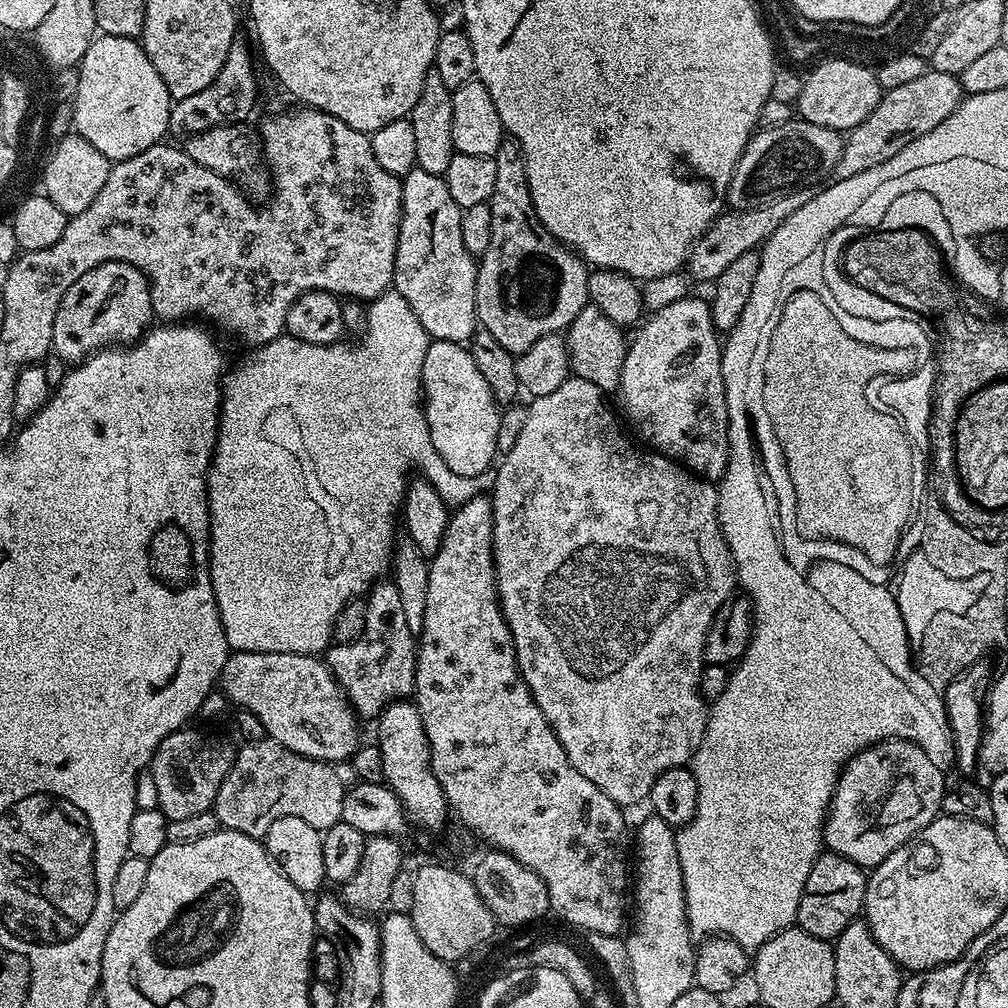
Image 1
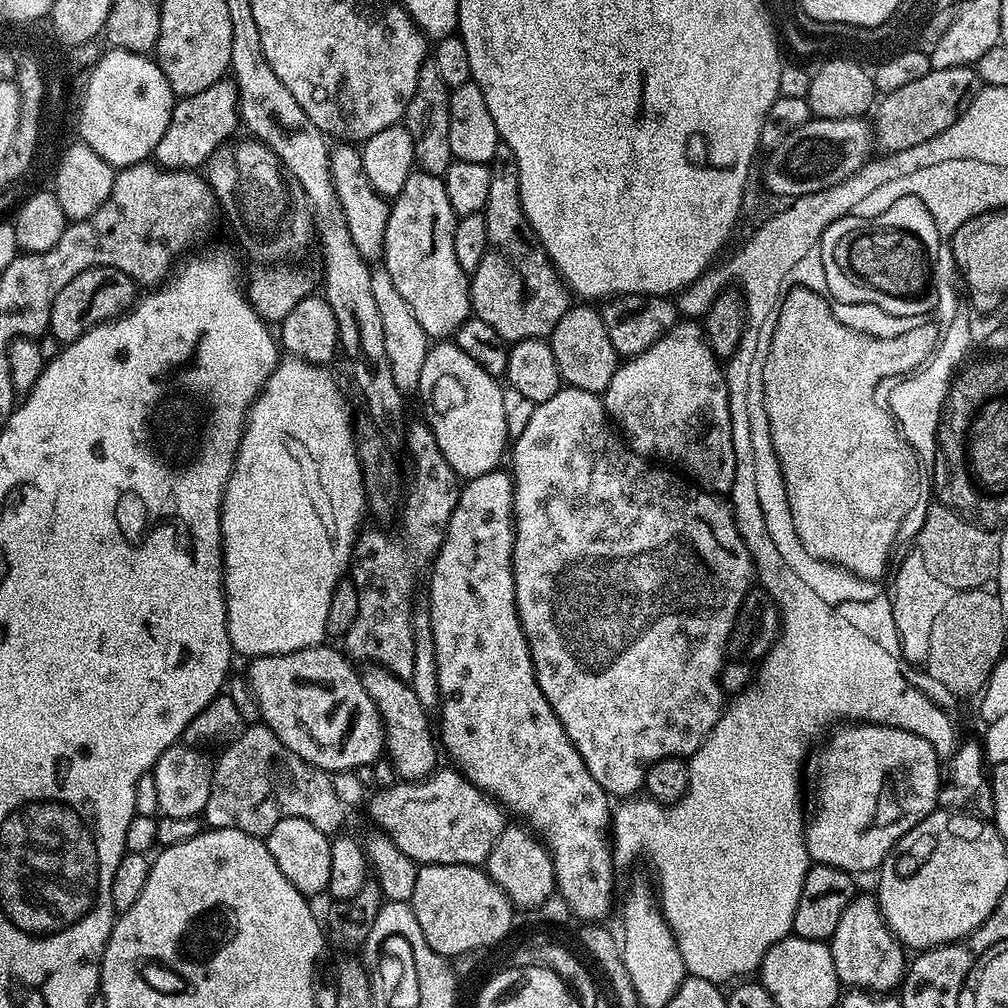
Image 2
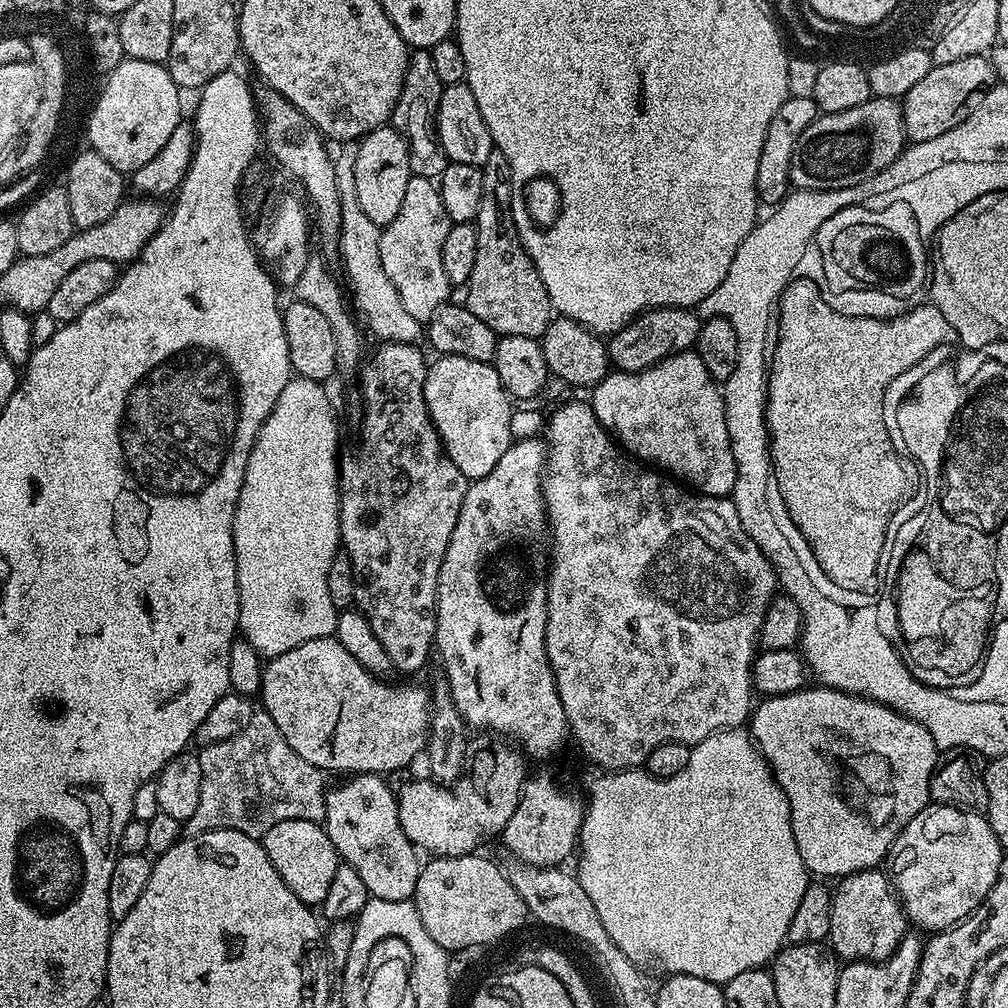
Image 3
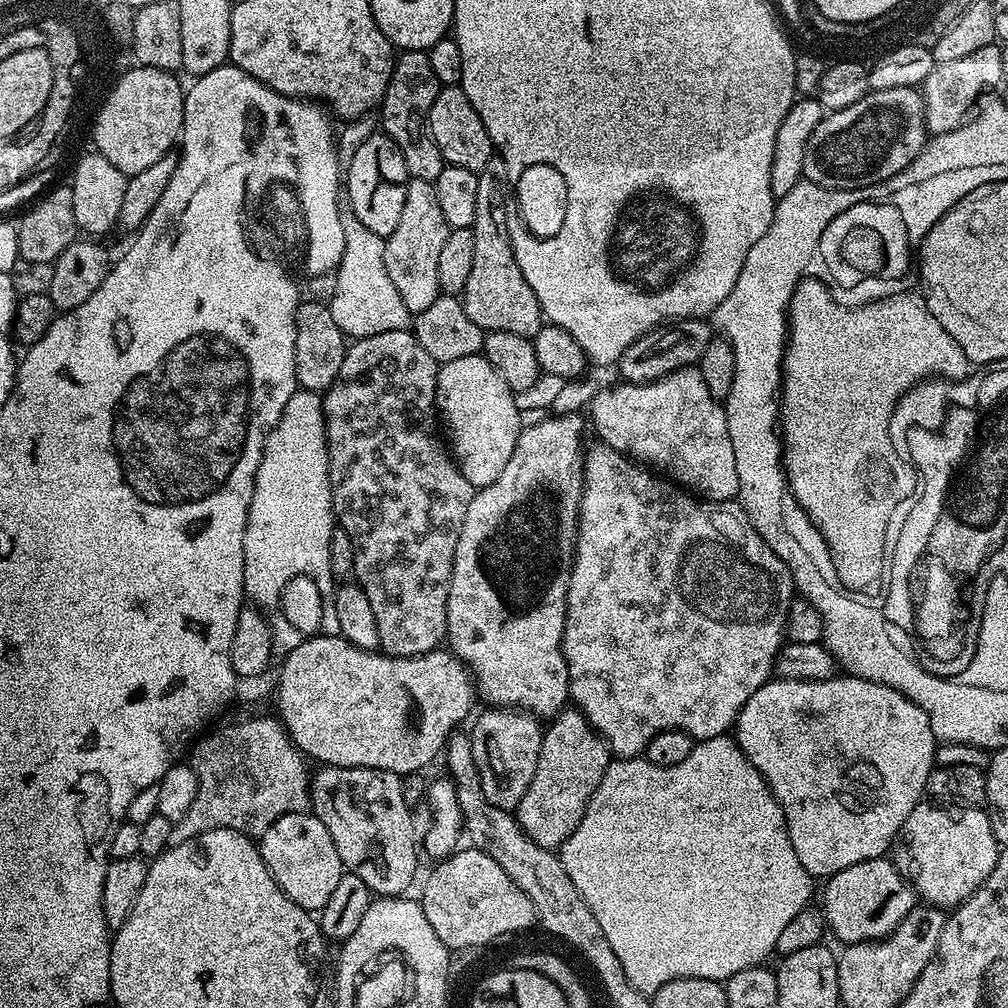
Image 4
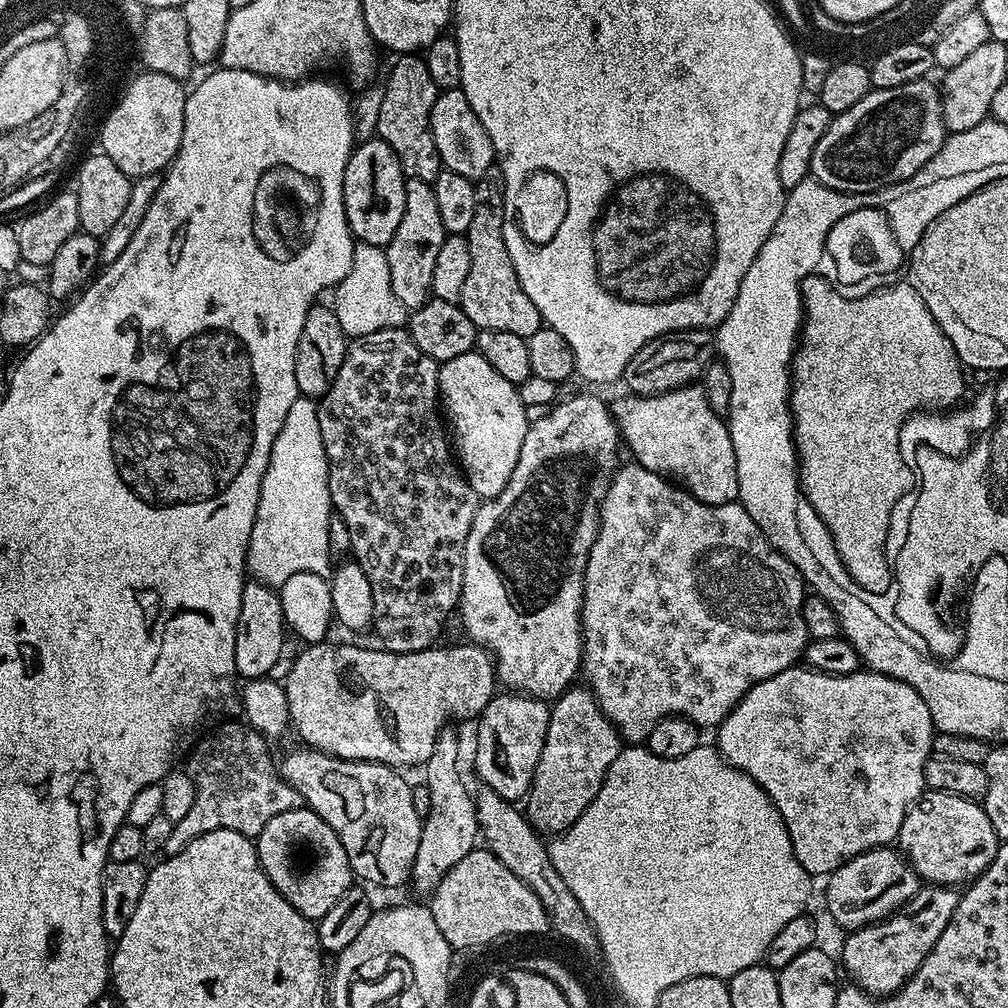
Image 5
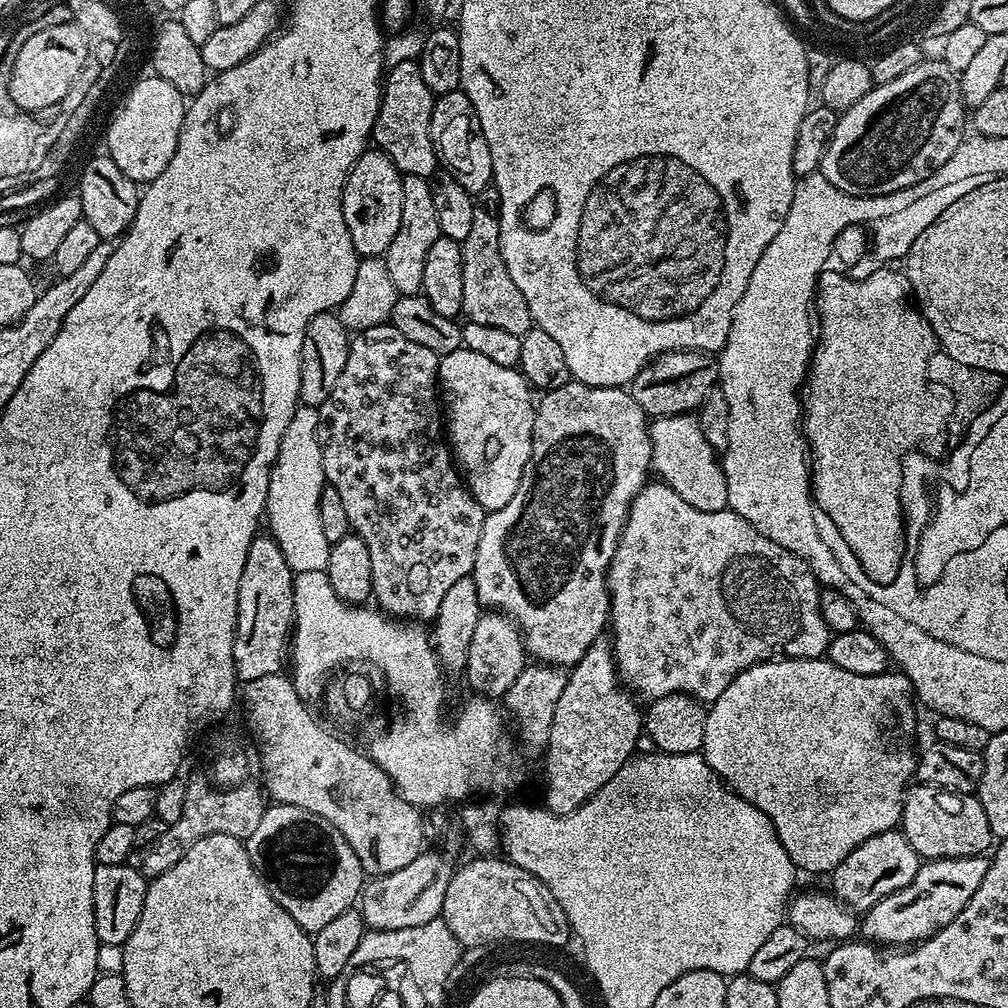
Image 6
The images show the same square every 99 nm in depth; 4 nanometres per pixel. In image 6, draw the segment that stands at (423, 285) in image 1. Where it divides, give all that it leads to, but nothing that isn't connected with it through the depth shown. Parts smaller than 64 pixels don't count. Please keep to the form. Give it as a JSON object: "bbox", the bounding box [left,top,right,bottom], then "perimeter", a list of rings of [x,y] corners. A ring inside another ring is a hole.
{"bbox":[383,176,439,296],"perimeter":[[[404,176],[402,182],[402,222],[398,222],[398,234],[394,234],[394,242],[384,251],[383,259],[386,270],[390,270],[390,279],[394,282],[397,293],[401,296],[415,296],[422,286],[422,269],[426,266],[426,254],[430,246],[439,238],[438,217],[434,211],[434,194],[431,183],[423,176]]]}

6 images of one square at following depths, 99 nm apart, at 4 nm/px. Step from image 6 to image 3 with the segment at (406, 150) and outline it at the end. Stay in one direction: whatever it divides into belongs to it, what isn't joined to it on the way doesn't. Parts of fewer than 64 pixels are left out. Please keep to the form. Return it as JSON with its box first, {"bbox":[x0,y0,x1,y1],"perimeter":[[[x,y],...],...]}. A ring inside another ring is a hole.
{"bbox":[390,51,450,181],"perimeter":[[[413,51],[408,57],[402,90],[398,94],[398,102],[392,111],[390,124],[391,127],[397,128],[401,132],[408,144],[412,174],[430,181],[435,181],[450,163],[448,155],[442,150],[434,131],[436,107],[442,98],[443,89],[444,84],[438,78],[438,73],[434,71],[434,58],[431,51]]]}

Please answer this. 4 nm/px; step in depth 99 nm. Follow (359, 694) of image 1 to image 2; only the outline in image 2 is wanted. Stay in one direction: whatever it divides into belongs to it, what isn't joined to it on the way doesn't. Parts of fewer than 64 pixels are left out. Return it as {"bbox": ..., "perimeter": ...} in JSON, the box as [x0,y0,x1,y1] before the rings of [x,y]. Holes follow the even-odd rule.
{"bbox":[342,422,461,681],"perimeter":[[[423,422],[407,425],[406,455],[412,459],[412,477],[407,477],[406,491],[402,496],[402,507],[398,512],[400,529],[391,536],[388,532],[379,532],[372,528],[361,531],[356,538],[354,559],[350,565],[350,579],[358,590],[358,618],[354,618],[354,626],[342,638],[342,648],[353,661],[371,662],[389,668],[399,680],[411,681],[414,674],[414,630],[412,629],[412,605],[417,599],[416,583],[420,575],[425,575],[431,561],[436,559],[438,550],[444,541],[444,530],[450,522],[450,514],[458,506],[461,477],[442,458],[438,450],[438,442],[434,442],[434,434]]]}

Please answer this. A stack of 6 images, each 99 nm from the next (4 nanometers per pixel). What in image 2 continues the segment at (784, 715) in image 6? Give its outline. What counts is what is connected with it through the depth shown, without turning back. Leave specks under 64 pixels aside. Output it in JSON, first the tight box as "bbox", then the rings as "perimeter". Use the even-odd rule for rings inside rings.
{"bbox":[804,722,942,874],"perimeter":[[[848,722],[837,727],[832,734],[825,742],[820,757],[810,764],[810,768],[816,771],[816,797],[812,800],[812,808],[810,804],[804,825],[808,859],[812,864],[834,866],[853,874],[868,872],[871,868],[873,871],[879,869],[891,854],[892,847],[910,829],[937,811],[942,760],[926,738],[918,738],[918,734],[910,734],[901,728]]]}

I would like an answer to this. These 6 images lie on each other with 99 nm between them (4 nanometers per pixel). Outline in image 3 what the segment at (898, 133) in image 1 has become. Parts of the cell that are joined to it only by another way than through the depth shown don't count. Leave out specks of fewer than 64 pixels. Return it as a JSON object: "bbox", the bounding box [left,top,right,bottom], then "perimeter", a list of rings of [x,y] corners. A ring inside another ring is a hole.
{"bbox":[902,55,998,143],"perimeter":[[[987,55],[962,58],[958,62],[937,64],[926,74],[926,78],[915,84],[902,97],[904,110],[904,134],[911,143],[930,142],[946,130],[954,130],[974,110],[974,106],[998,81],[994,66],[990,66]]]}

